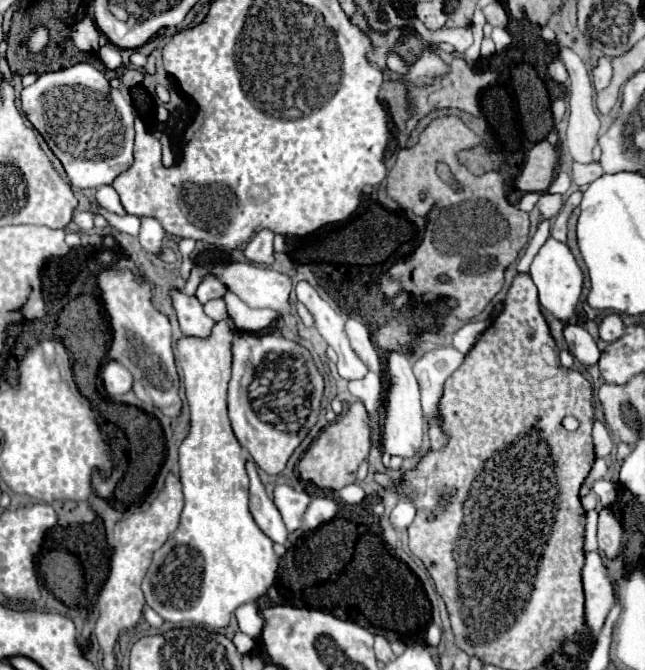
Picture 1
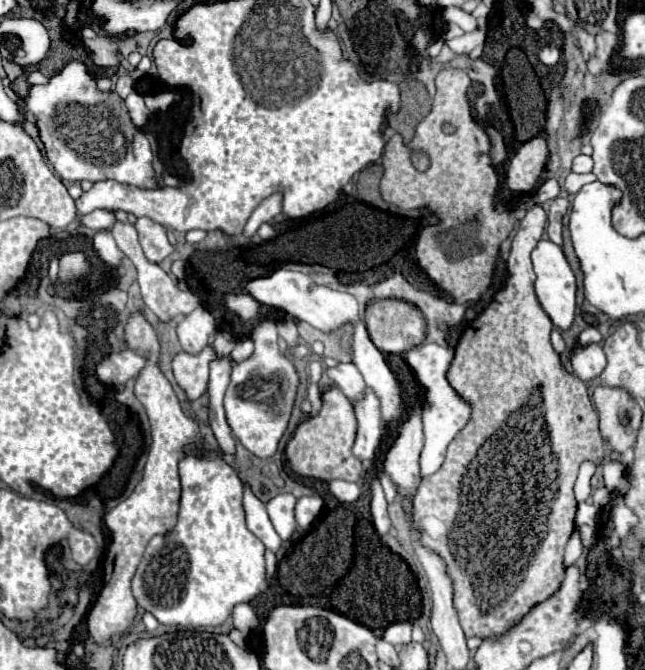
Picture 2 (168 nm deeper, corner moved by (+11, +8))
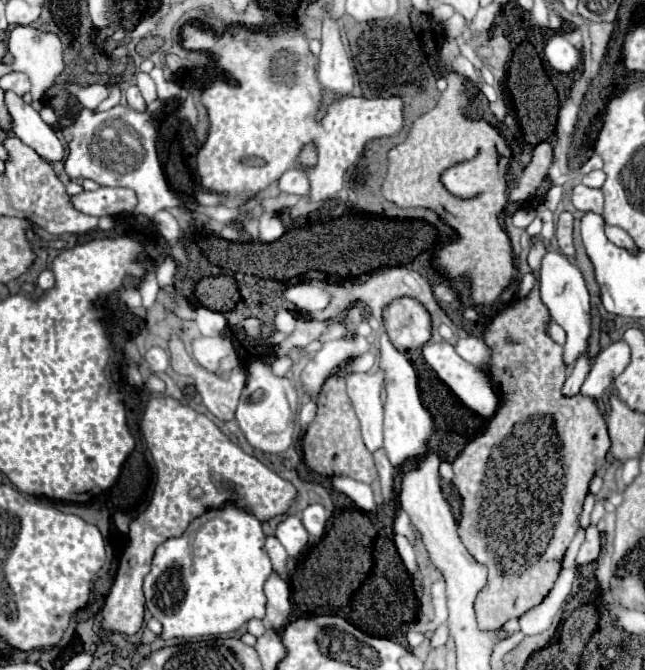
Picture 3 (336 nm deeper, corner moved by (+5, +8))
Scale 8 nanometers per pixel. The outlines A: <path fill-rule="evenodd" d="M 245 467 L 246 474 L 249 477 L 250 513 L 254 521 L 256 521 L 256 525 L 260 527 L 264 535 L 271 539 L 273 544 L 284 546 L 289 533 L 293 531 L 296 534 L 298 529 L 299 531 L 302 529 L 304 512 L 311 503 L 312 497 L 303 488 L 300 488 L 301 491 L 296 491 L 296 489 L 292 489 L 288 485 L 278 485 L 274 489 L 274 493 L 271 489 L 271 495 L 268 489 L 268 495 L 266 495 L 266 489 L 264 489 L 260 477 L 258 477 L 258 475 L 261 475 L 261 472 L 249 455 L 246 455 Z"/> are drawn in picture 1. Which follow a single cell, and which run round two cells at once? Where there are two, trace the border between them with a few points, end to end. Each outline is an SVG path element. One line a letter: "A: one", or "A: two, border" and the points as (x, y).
A: two, border (271, 494), (273, 504), (279, 512), (288, 533)

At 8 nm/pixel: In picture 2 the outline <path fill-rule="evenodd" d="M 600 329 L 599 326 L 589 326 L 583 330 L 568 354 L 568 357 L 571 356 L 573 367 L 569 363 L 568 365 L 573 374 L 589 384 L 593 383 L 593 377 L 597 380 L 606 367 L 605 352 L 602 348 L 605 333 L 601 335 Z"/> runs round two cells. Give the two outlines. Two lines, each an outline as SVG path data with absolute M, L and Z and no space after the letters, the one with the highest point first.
M589 326L578 335L578 343L580 345L588 345L590 343L602 344L605 338L605 333L601 335L599 326Z
M578 340L574 342L568 354L568 357L571 356L573 367L569 363L568 365L573 374L581 381L591 384L593 383L591 379L594 377L594 380L597 380L606 367L606 357L602 344L580 345Z

